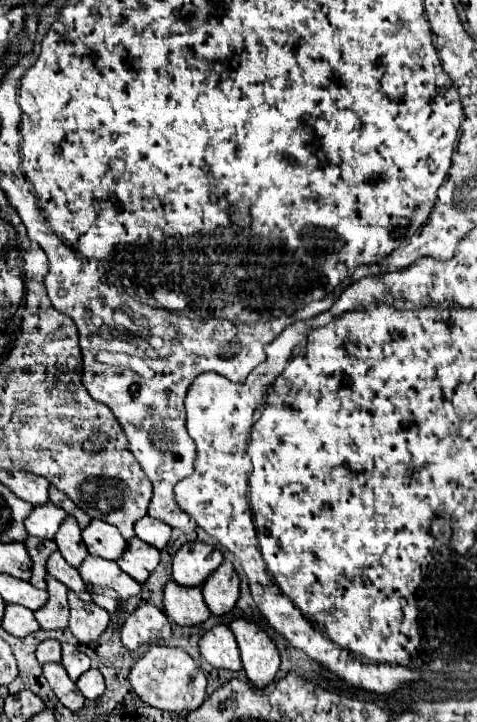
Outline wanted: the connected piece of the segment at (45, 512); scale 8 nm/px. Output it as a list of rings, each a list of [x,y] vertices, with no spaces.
[[[47,502],[43,506],[33,508],[33,512],[25,520],[25,528],[31,536],[51,540],[51,538],[55,538],[55,534],[57,534],[59,526],[63,524],[65,518],[67,518],[67,514],[61,508]]]

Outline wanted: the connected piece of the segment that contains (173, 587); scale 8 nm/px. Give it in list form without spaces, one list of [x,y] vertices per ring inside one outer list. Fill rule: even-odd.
[[[171,580],[169,586],[165,586],[163,604],[165,604],[165,614],[179,626],[197,626],[207,622],[207,618],[211,616],[199,586],[185,588]]]

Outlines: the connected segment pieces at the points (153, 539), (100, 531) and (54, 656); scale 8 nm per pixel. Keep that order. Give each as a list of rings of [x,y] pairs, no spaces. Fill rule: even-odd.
[[[145,516],[135,522],[135,534],[139,540],[155,546],[157,550],[163,550],[171,538],[171,528],[159,520],[153,520],[151,516]]]
[[[91,520],[89,528],[85,528],[81,536],[87,550],[93,556],[99,556],[105,560],[119,560],[127,548],[127,542],[117,532],[117,528],[113,528],[103,520]]]
[[[59,640],[41,642],[37,648],[37,660],[39,660],[39,664],[59,662],[61,660],[61,642]]]

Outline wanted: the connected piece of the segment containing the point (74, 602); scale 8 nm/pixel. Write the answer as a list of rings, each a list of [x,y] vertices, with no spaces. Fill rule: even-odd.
[[[69,590],[69,606],[71,606],[71,618],[69,618],[69,630],[73,636],[89,644],[97,640],[109,626],[111,614],[105,612],[105,608],[99,608],[97,604],[83,602],[75,592]]]

